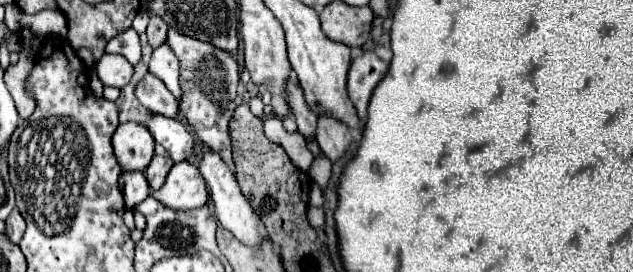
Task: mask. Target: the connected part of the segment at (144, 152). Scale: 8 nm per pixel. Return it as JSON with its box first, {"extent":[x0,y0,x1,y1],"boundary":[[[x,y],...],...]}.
{"extent":[112,122,154,172],"boundary":[[[138,122],[120,124],[114,132],[112,146],[122,170],[144,172],[154,156],[154,138]]]}

